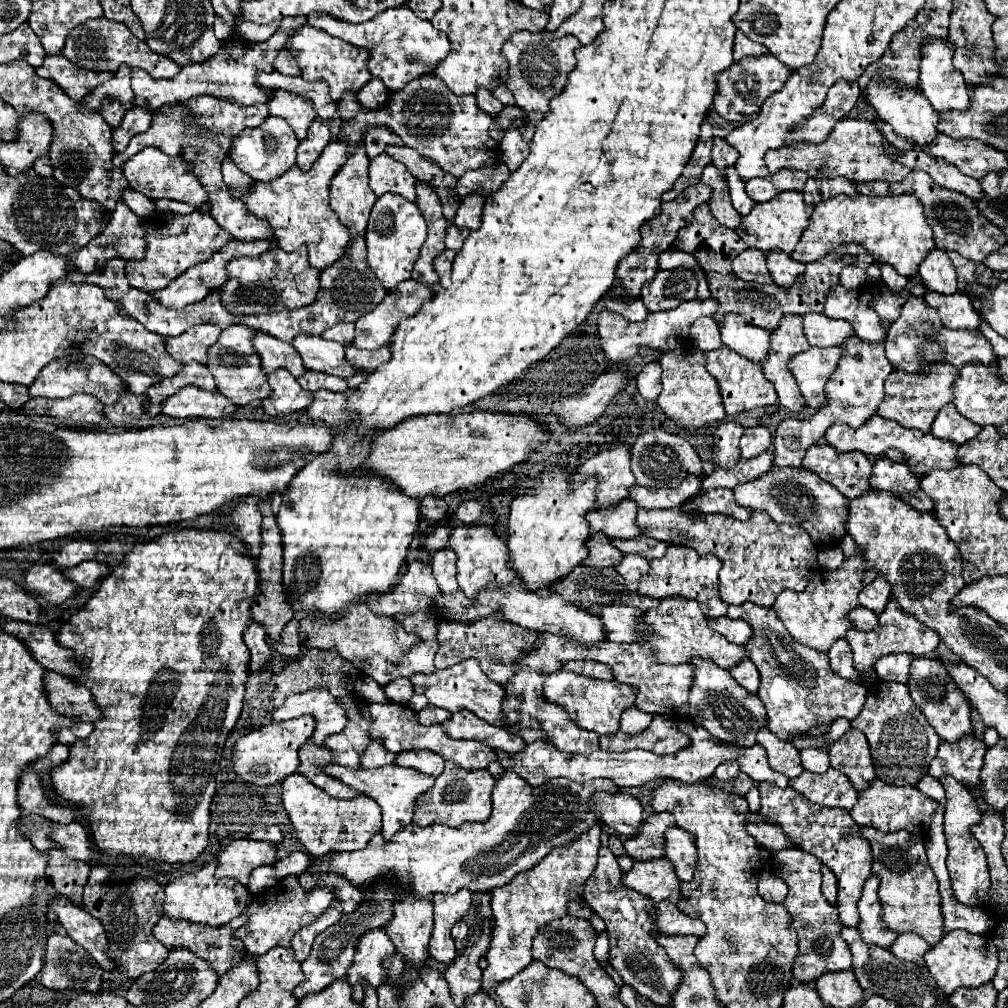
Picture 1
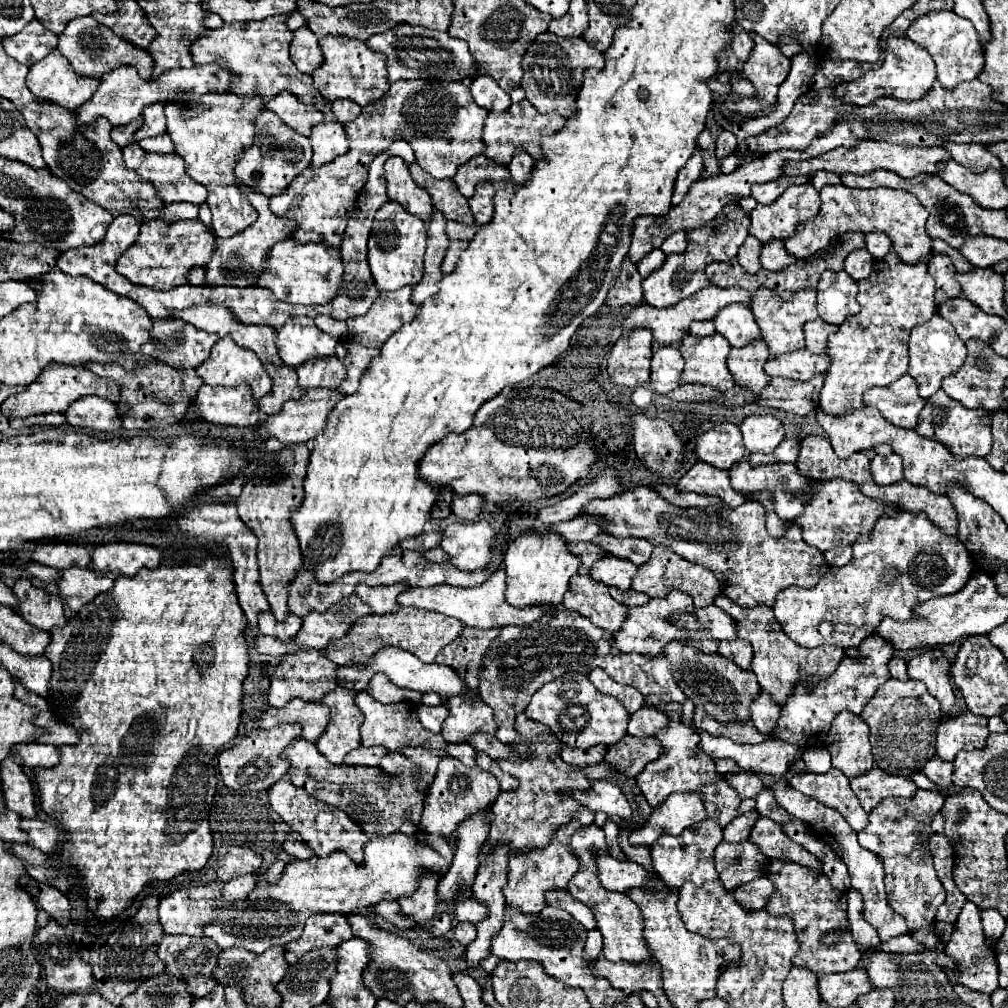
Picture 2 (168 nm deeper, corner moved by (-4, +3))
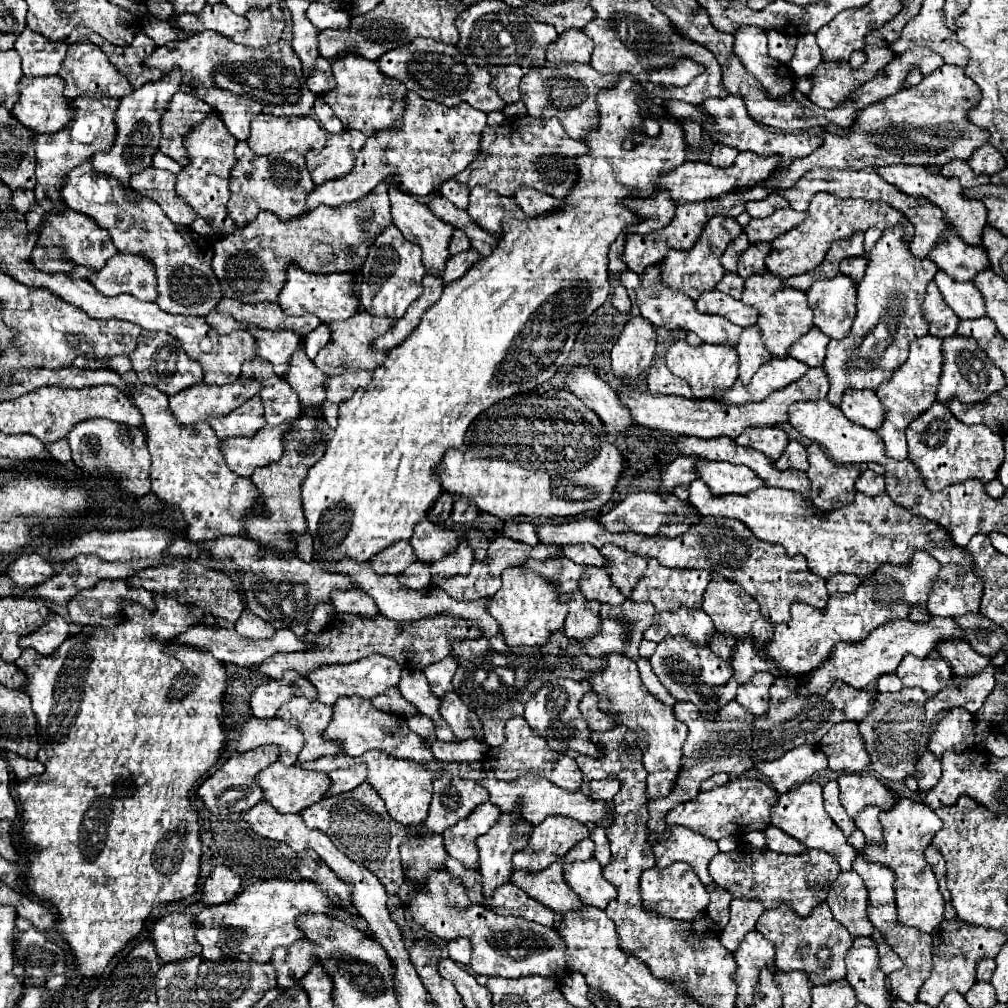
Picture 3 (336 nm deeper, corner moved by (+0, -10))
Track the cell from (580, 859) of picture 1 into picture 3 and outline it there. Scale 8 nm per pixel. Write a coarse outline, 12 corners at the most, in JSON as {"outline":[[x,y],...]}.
{"outline":[[550,816],[514,854],[514,870],[538,874],[588,834],[582,822]]}

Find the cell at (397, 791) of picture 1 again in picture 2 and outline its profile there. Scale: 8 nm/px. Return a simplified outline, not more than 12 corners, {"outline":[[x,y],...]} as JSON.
{"outline":[[294,739],[290,761],[294,787],[306,777],[332,783],[390,783],[378,767],[332,765],[314,743]]}

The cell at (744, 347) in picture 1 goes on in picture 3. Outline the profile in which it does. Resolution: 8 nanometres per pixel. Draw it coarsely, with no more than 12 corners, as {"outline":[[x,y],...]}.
{"outline":[[650,266],[636,290],[646,320],[690,330],[708,344],[738,344],[742,326],[698,312]]}

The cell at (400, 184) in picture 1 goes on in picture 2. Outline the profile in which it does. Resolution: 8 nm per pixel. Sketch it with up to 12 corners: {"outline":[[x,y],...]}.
{"outline":[[400,157],[384,165],[388,197],[428,221],[430,195],[410,177]]}

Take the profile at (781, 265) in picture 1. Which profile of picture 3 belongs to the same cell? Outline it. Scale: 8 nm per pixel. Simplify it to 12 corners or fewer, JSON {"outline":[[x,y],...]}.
{"outline":[[766,242],[748,246],[738,262],[738,274],[746,280],[766,272]]}

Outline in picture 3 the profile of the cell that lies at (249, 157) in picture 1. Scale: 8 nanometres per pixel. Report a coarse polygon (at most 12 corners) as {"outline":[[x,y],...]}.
{"outline":[[238,142],[230,218],[260,210],[282,220],[308,212],[314,188],[304,164],[272,164]]}

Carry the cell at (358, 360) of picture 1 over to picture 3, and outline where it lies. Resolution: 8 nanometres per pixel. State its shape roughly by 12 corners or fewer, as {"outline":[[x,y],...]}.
{"outline":[[346,370],[326,380],[322,414],[332,428],[338,404],[366,386],[370,370]]}

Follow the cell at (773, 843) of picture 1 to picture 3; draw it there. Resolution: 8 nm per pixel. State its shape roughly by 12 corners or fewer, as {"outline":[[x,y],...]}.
{"outline":[[746,844],[708,866],[732,896],[800,916],[840,874],[824,850],[786,856]]}

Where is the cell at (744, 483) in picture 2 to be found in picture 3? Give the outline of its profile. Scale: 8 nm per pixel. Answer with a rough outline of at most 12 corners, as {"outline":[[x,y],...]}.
{"outline":[[698,462],[712,494],[748,494],[766,486],[748,466]]}

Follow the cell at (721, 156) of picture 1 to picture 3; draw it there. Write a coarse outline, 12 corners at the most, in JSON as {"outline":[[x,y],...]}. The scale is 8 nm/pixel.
{"outline":[[716,144],[710,150],[712,166],[730,166],[738,150]]}

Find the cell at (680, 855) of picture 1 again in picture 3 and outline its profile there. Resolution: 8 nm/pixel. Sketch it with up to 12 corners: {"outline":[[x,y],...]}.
{"outline":[[688,862],[642,872],[642,902],[676,920],[710,902]]}

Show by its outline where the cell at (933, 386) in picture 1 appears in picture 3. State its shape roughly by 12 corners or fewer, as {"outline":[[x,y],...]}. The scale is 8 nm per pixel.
{"outline":[[848,390],[840,410],[878,430],[888,412],[872,390]]}

